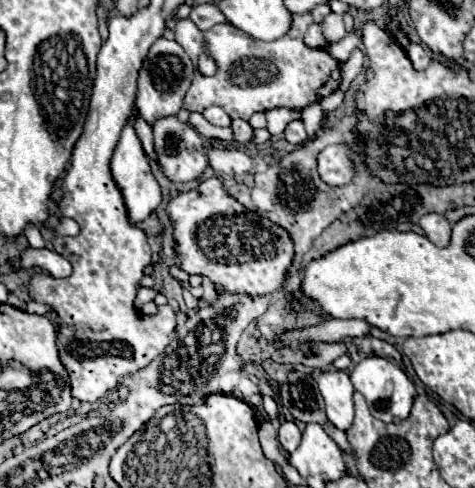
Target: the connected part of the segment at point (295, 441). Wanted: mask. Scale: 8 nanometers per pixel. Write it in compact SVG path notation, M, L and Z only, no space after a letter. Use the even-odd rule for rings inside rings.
M283 422L279 428L279 442L287 452L293 452L299 446L301 440L301 432L297 428L295 422ZM287 426L287 428L285 428Z

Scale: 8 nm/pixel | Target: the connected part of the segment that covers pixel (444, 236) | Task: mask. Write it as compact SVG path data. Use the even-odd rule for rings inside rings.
M425 214L419 220L419 226L425 230L425 236L435 244L435 246L449 246L451 242L451 224L447 222L445 216L441 214Z

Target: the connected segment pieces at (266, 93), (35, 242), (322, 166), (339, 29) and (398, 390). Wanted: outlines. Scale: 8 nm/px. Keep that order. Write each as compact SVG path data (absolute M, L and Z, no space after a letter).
M295 14L289 34L273 42L263 42L251 38L233 24L217 24L211 30L201 32L193 20L179 20L175 26L175 40L189 54L195 68L203 46L209 48L209 54L217 64L215 76L203 76L195 70L183 108L187 112L203 112L209 106L221 106L231 118L249 120L255 112L267 112L279 106L303 110L319 98L335 92L341 80L339 62L329 52L321 48L307 48L303 42L303 34L311 22L311 14Z
M27 224L25 236L27 236L27 242L29 242L33 248L43 248L43 246L45 246L45 240L43 240L43 236L41 236L41 230L39 230L35 224Z
M329 146L319 154L319 174L331 186L343 186L351 182L353 162L347 146Z
M331 12L327 18L323 20L323 36L327 38L329 44L335 44L337 40L342 39L346 35L342 16Z
M367 356L351 370L349 376L351 376L355 390L365 396L369 410L375 418L383 422L401 422L409 416L409 410L415 398L415 386L411 384L411 380L405 376L405 372L397 364L381 356Z

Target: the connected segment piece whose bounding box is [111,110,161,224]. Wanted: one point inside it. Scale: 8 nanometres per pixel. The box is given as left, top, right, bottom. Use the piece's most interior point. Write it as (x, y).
(130, 166)

